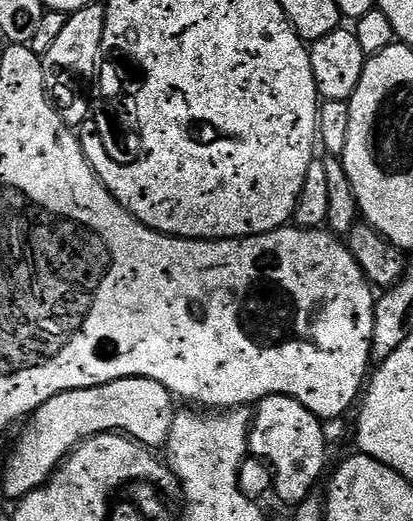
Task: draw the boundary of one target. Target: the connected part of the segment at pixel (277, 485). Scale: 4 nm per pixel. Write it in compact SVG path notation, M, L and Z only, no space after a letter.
M271 395L255 404L250 419L248 449L261 463L267 463L272 473L272 491L284 503L295 505L307 499L317 490L316 482L323 480L324 466L328 463L328 439L324 436L325 424L306 405L302 405L289 395Z

